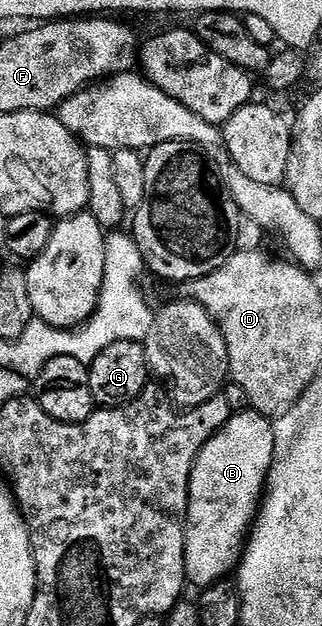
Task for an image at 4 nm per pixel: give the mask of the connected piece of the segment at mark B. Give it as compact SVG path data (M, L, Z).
M251 408L231 416L233 418L225 426L223 423L201 446L192 465L188 521L184 524L184 573L196 588L213 586L239 567L272 467L273 419Z

